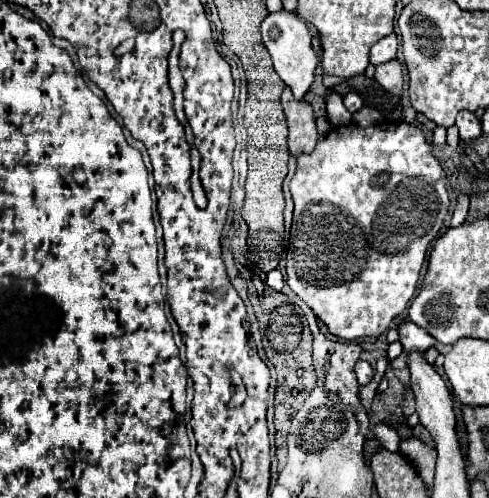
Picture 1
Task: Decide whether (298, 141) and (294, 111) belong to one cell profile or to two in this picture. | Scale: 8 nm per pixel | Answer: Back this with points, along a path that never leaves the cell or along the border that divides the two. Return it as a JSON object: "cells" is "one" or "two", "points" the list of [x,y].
{"cells":"one","points":[[299,126]]}

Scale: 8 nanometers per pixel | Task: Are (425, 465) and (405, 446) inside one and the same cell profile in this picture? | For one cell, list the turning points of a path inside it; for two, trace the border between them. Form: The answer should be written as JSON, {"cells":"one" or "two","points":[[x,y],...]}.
{"cells":"one","points":[[417,452]]}

